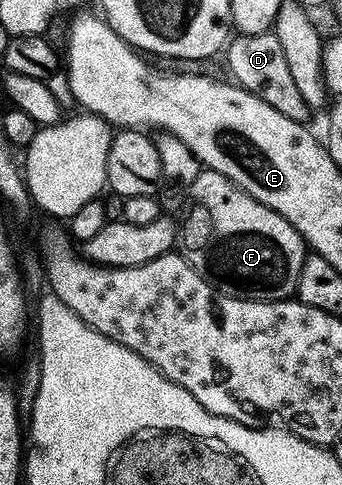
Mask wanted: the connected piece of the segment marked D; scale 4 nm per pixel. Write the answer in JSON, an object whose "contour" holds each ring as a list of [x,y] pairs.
{"contour":[[[272,32],[254,33],[253,35],[237,34],[227,44],[228,71],[237,87],[244,87],[254,97],[266,101],[270,109],[278,109],[282,117],[290,117],[290,121],[302,124],[309,122],[310,109],[306,105],[306,97],[298,89],[298,84],[290,74],[290,65],[286,65],[286,52],[282,50],[282,41]]]}

